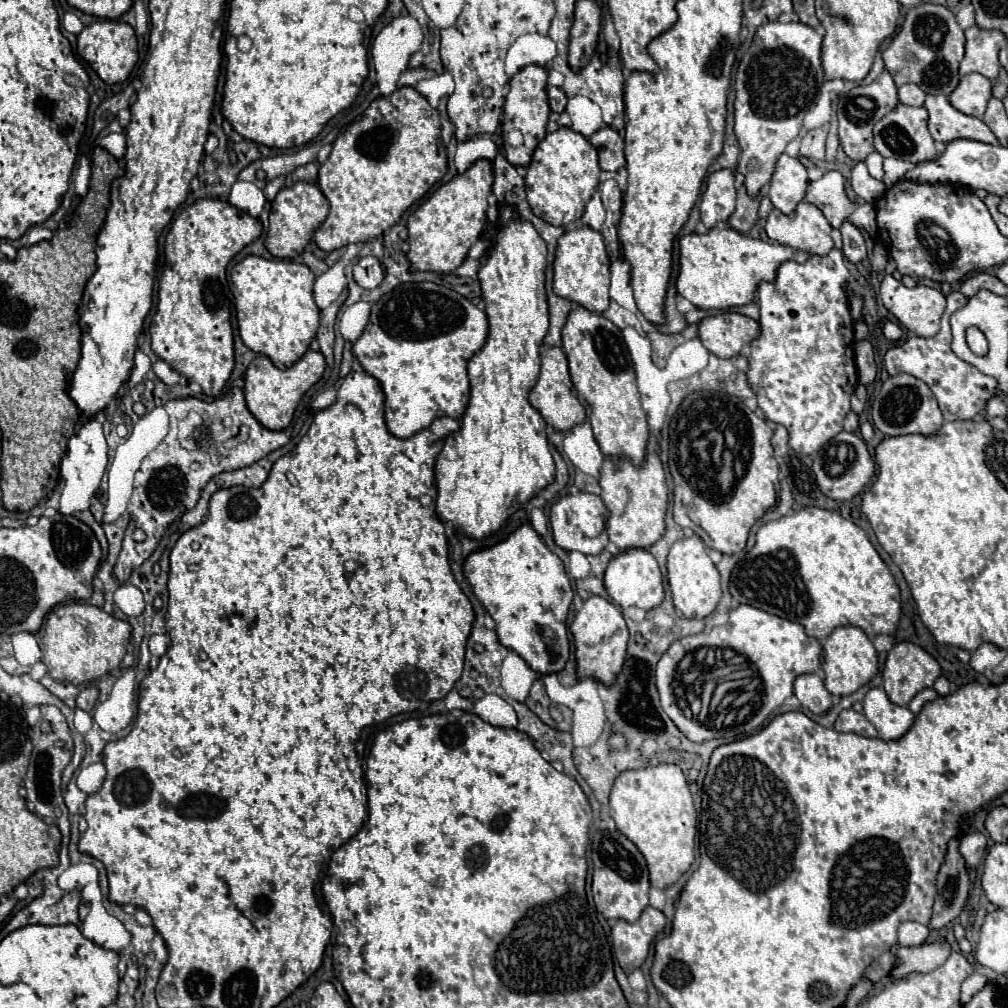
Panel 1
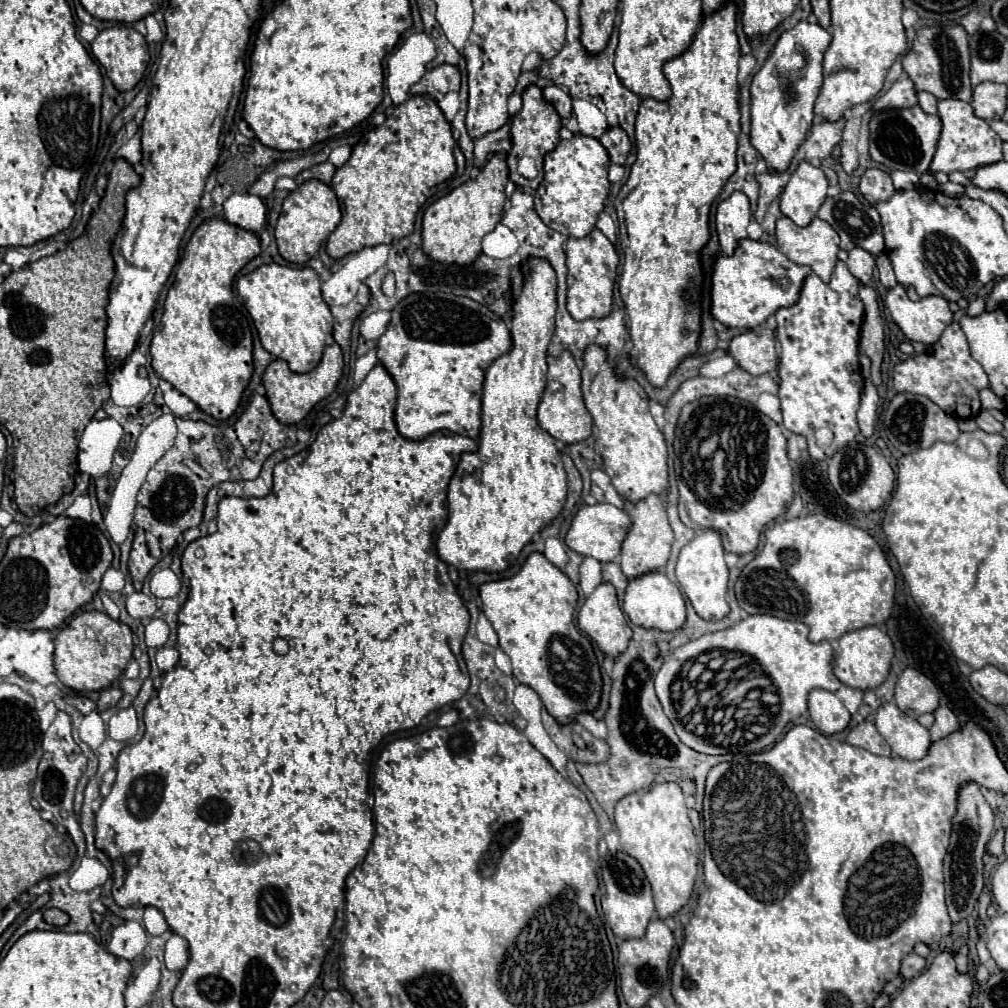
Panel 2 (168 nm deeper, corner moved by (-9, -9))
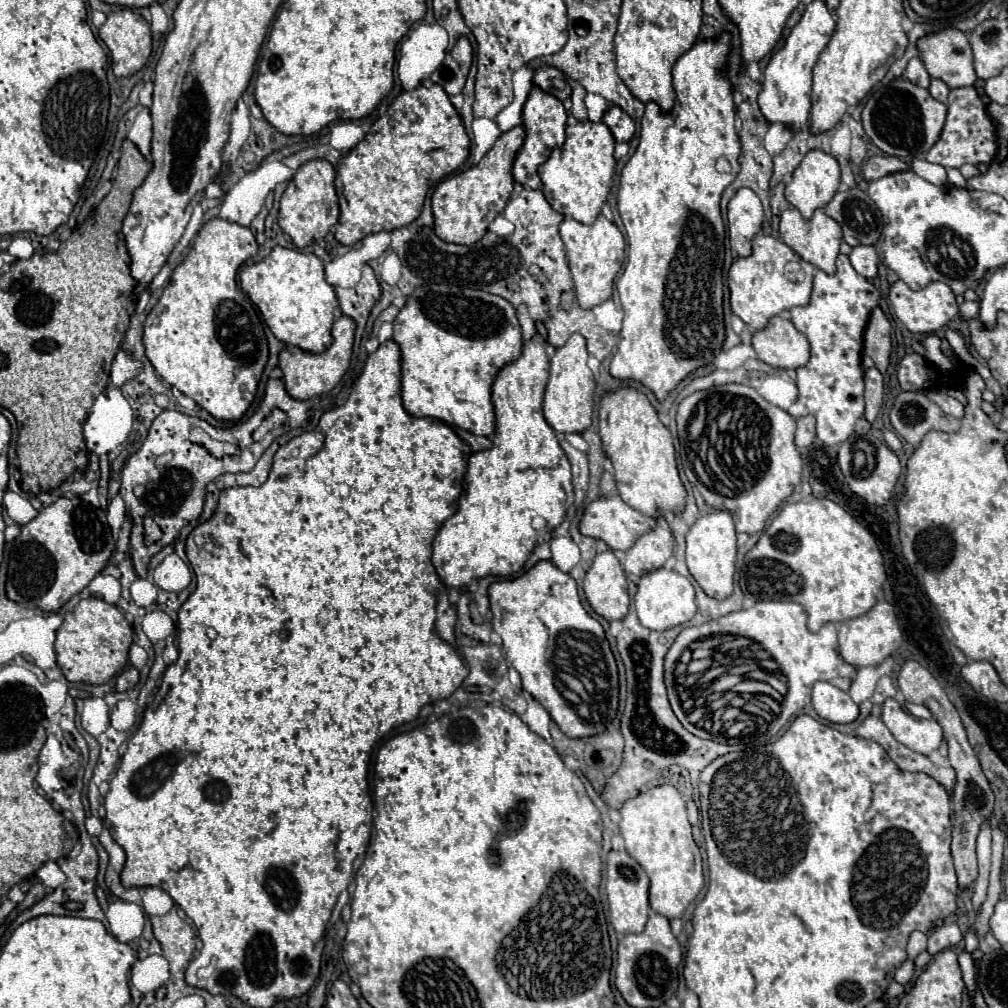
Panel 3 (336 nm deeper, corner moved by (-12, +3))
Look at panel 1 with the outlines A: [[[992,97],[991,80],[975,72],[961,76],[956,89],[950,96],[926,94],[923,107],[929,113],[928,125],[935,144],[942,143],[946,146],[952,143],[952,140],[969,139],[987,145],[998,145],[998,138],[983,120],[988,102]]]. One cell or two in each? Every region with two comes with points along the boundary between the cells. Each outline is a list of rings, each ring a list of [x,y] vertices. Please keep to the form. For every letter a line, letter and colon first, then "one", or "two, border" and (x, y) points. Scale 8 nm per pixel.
A: two, border (949, 96), (949, 101), (956, 108), (966, 114), (982, 119)

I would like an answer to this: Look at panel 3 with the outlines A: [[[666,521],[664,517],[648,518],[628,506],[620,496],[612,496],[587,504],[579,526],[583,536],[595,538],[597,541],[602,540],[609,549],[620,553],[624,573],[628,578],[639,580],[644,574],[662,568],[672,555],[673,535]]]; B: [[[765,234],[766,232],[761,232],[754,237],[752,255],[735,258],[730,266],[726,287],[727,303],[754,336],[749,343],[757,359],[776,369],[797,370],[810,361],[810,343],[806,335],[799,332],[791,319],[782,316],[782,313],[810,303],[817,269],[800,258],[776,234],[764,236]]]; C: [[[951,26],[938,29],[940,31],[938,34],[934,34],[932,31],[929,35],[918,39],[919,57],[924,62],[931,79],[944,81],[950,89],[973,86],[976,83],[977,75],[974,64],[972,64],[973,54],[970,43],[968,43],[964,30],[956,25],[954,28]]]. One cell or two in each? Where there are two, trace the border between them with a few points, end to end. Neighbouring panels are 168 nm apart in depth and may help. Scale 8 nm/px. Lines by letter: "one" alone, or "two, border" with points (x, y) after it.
A: two, border (655, 519), (652, 529), (644, 533), (621, 554)
B: two, border (781, 315), (775, 315), (761, 329), (751, 332)
C: one

